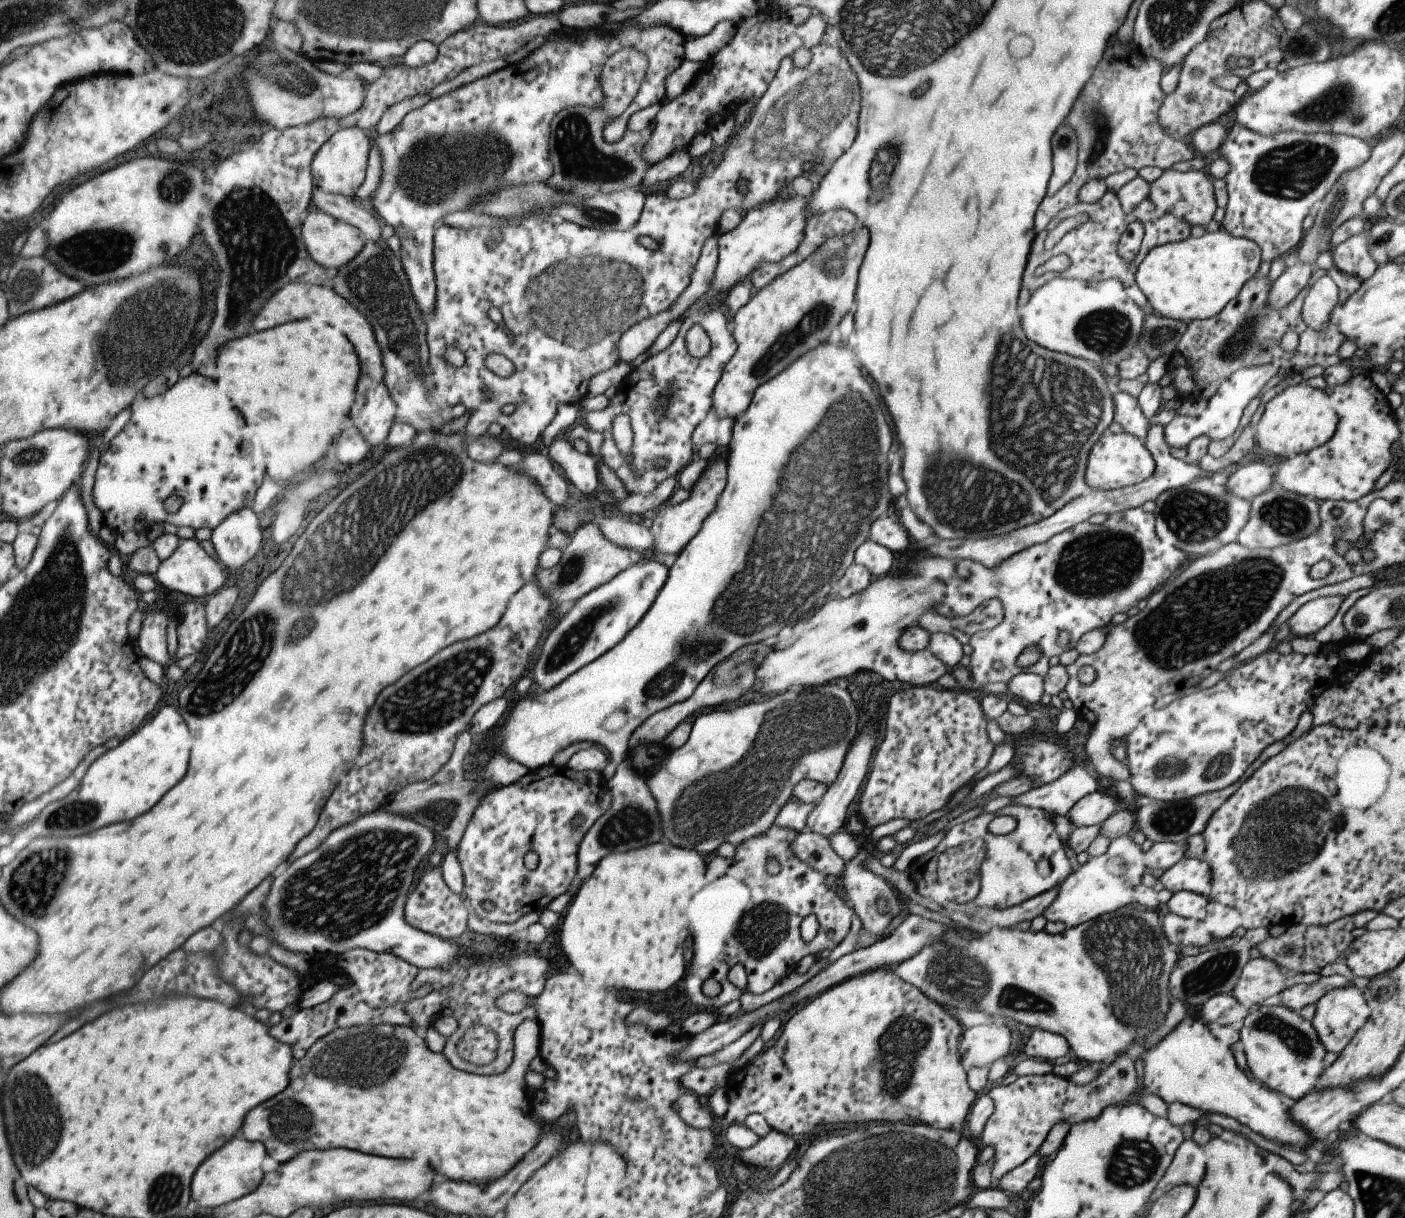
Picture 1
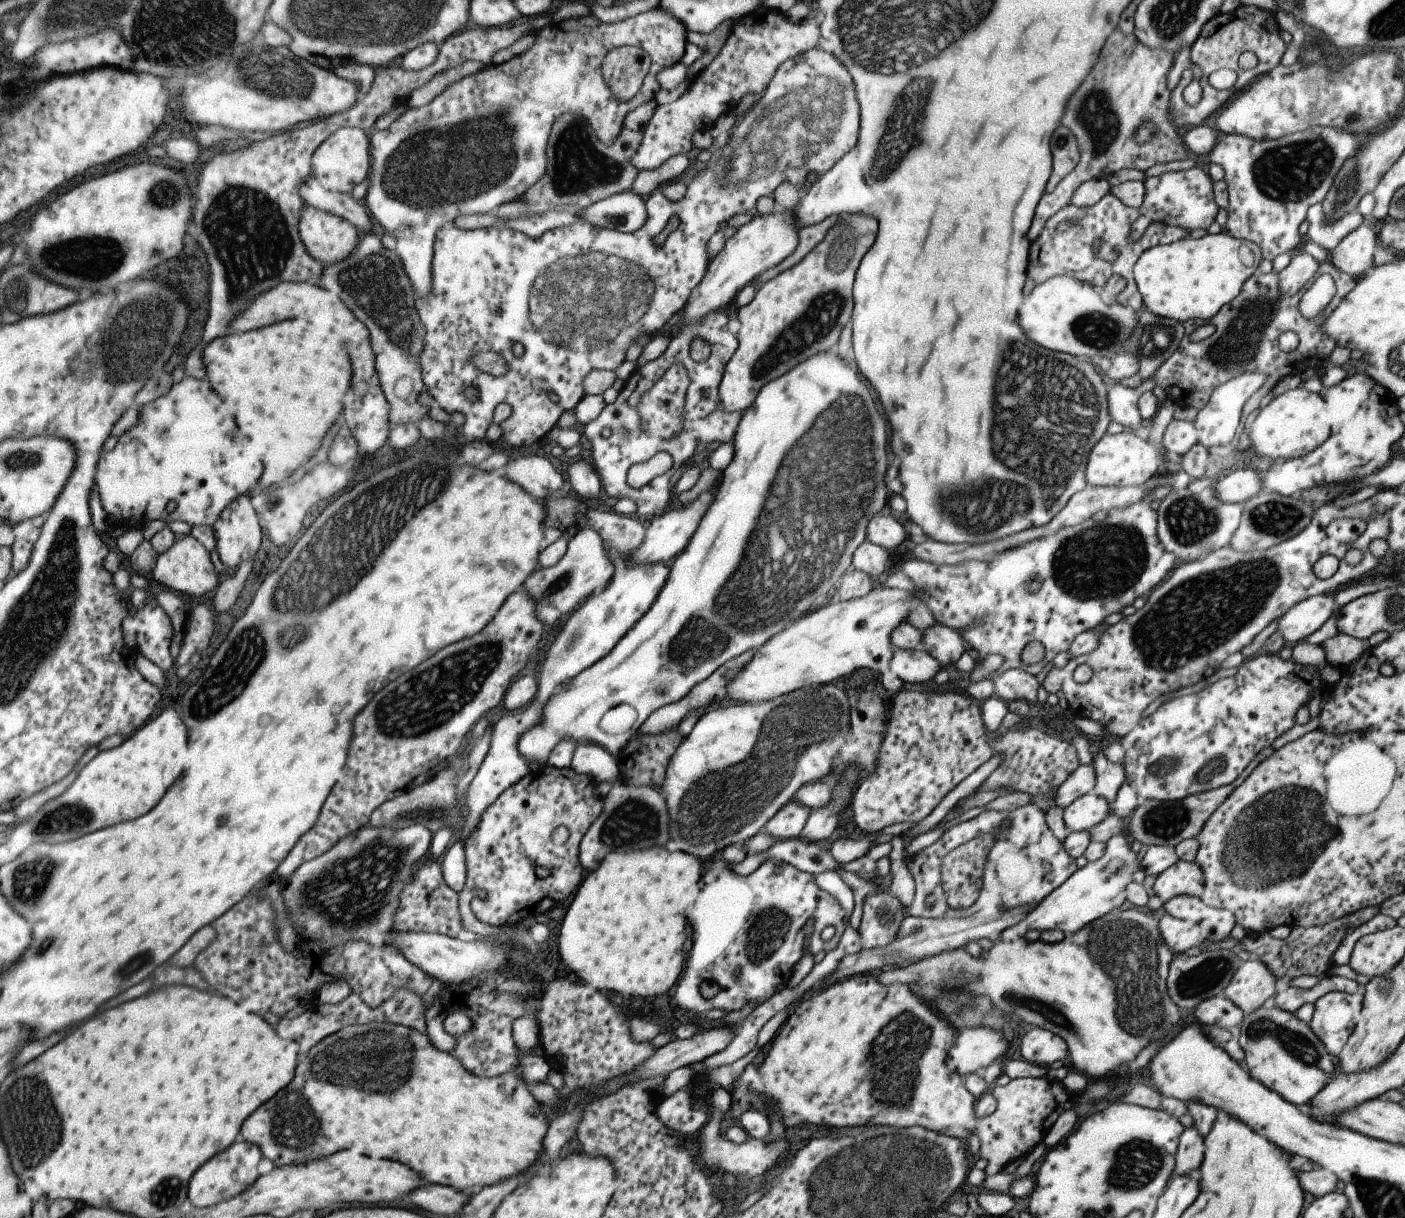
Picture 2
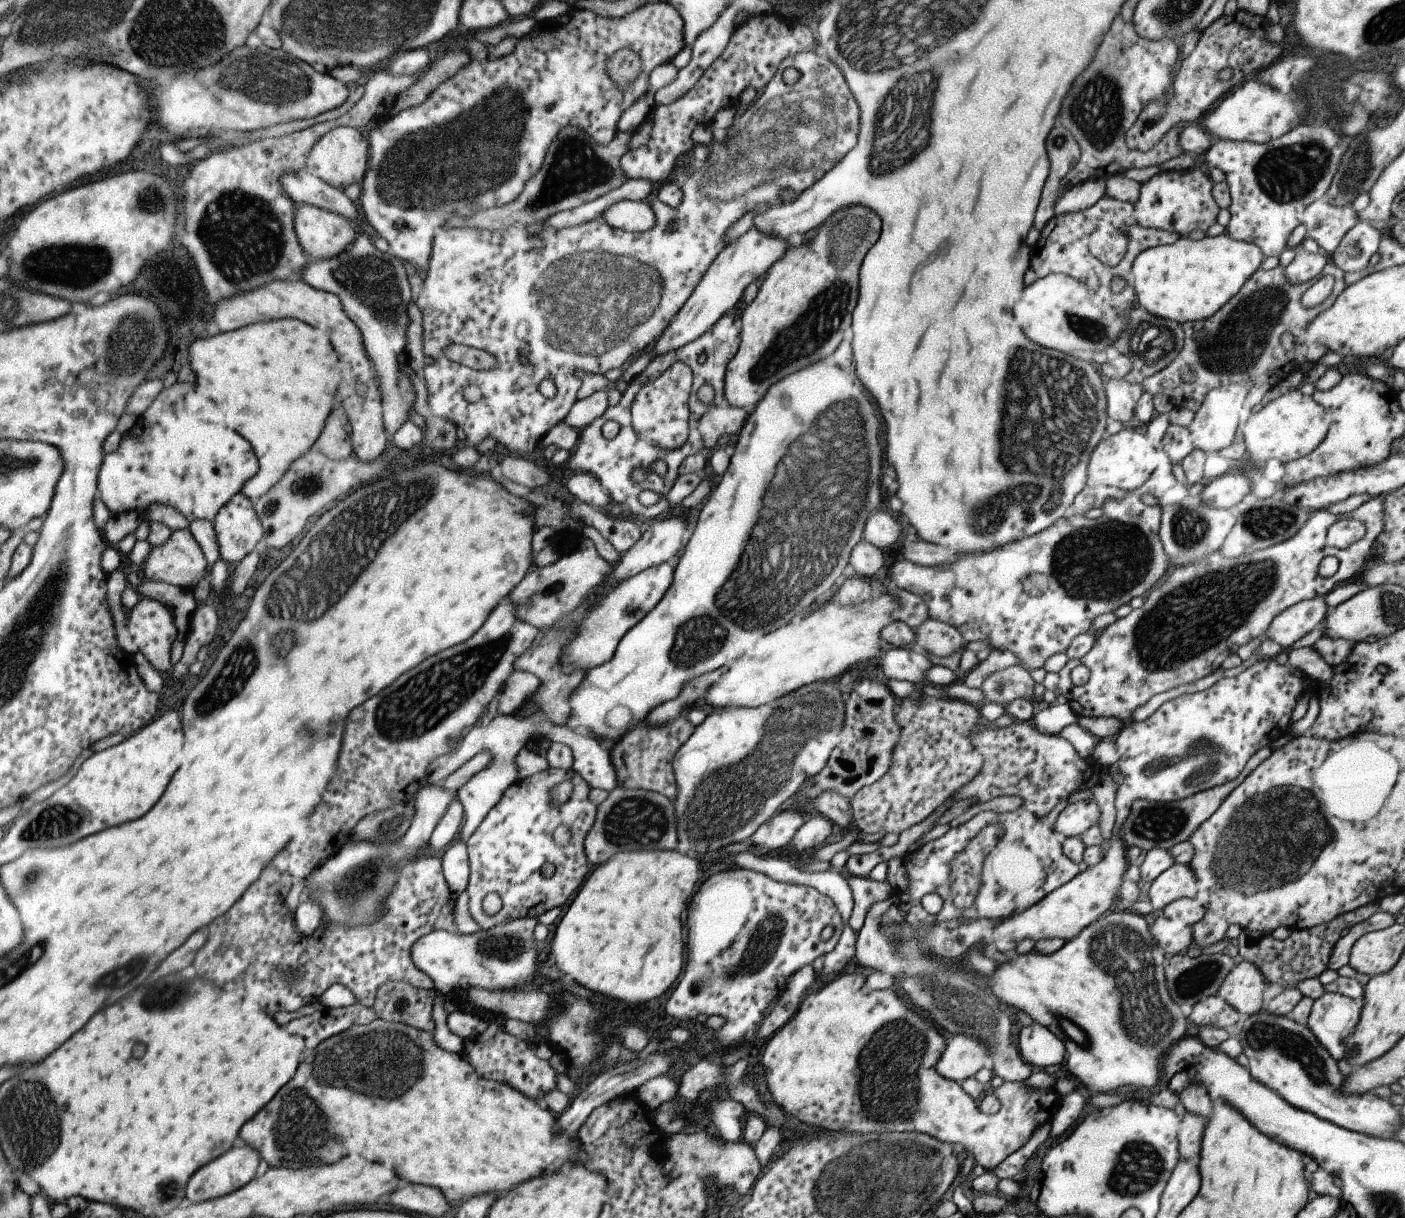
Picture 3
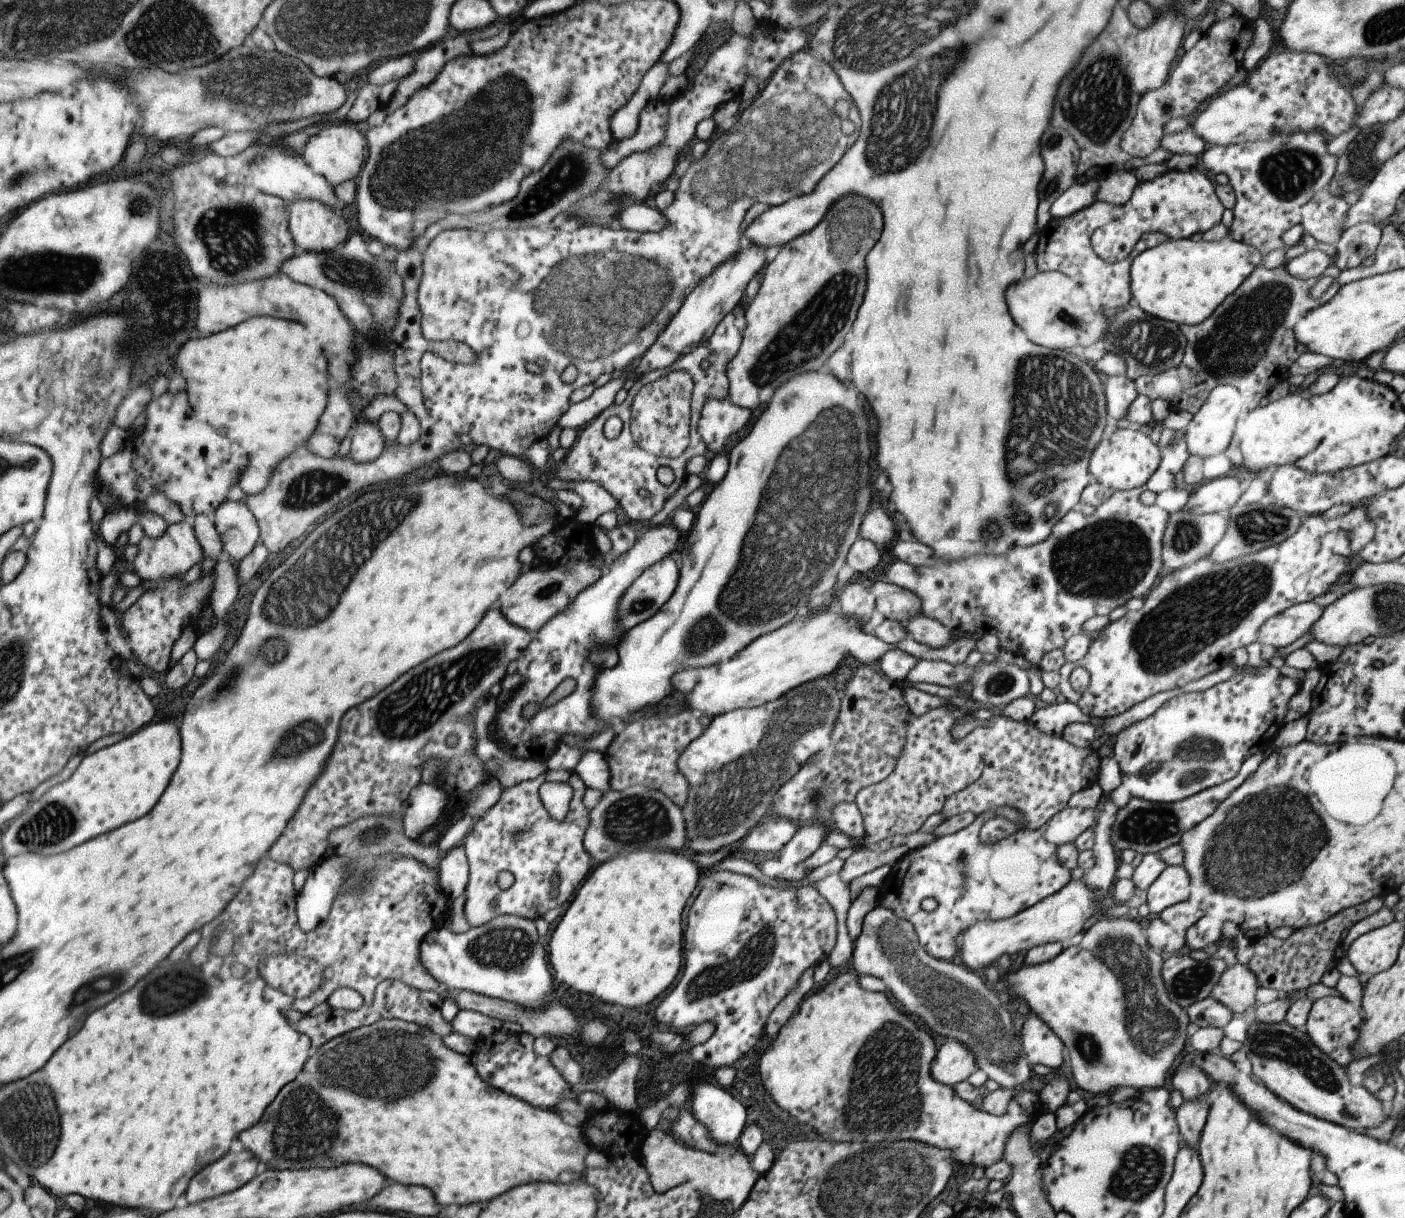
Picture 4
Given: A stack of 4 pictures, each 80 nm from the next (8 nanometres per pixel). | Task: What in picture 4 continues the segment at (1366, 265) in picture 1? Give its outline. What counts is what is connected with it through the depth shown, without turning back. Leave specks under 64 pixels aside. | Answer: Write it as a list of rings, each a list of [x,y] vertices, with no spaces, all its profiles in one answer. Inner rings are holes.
[[[1360,222],[1343,229],[1335,244],[1336,253],[1331,264],[1340,271],[1358,267],[1376,251],[1380,233],[1381,226],[1370,222]]]

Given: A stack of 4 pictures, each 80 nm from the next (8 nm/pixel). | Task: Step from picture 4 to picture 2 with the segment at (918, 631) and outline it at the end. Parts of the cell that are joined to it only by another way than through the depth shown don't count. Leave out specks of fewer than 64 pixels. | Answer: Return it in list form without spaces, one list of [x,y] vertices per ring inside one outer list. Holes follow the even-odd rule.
[[[939,622],[922,632],[921,644],[923,644],[923,651],[930,654],[939,663],[953,667],[964,652],[961,641],[959,634]]]

